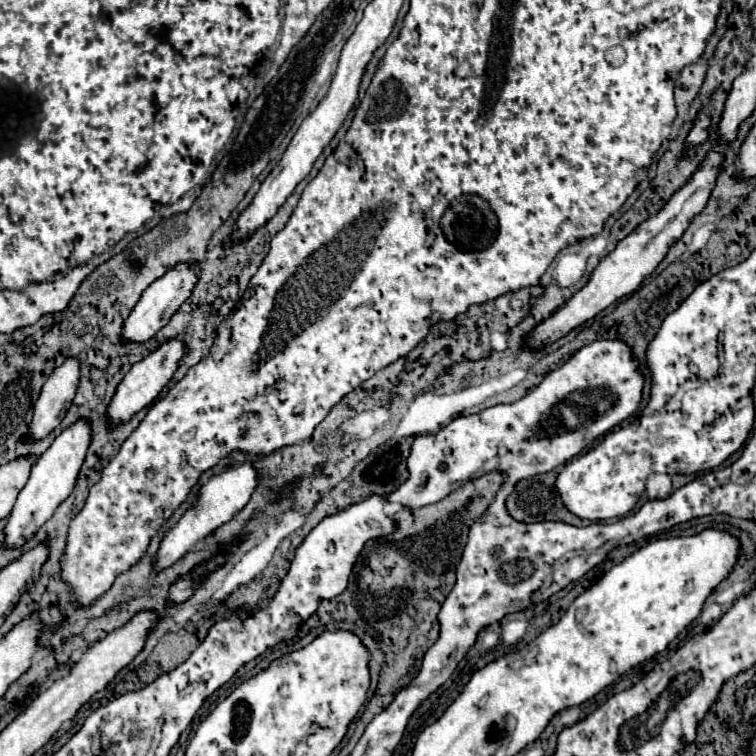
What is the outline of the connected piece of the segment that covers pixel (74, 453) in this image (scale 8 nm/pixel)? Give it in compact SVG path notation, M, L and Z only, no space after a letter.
M80 419L78 423L74 423L74 427L62 431L54 439L50 449L36 461L36 465L32 465L30 479L18 493L14 509L8 515L8 523L4 527L4 547L8 549L22 547L54 515L56 507L72 493L76 485L76 477L82 467L82 459L86 457L88 445L90 445L90 427L86 427L86 419Z

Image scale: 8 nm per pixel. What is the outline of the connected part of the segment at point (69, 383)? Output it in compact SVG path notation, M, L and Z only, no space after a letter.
M66 359L50 375L50 379L42 387L38 401L34 403L34 417L30 421L26 439L40 441L60 425L76 395L78 377L80 363L76 359Z

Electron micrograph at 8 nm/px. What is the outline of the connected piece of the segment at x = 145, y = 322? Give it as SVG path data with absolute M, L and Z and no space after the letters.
M174 267L174 271L170 271L170 275L164 275L162 279L158 279L158 283L152 283L142 293L140 301L136 303L136 307L124 321L124 327L120 333L122 341L124 343L144 343L144 341L152 339L178 311L178 307L182 305L182 299L186 299L186 295L190 295L190 291L194 287L194 279L196 279L196 275L190 271L190 267Z

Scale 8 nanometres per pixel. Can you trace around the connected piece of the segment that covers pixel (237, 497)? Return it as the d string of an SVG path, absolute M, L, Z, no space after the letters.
M242 463L240 467L228 467L224 473L214 475L206 485L202 485L196 507L188 509L182 515L182 519L176 523L176 527L170 529L166 533L166 537L162 539L158 557L156 557L156 571L162 571L162 569L174 565L196 541L210 535L216 527L228 523L238 511L244 509L244 505L250 501L252 493L254 493L254 467L250 463Z

